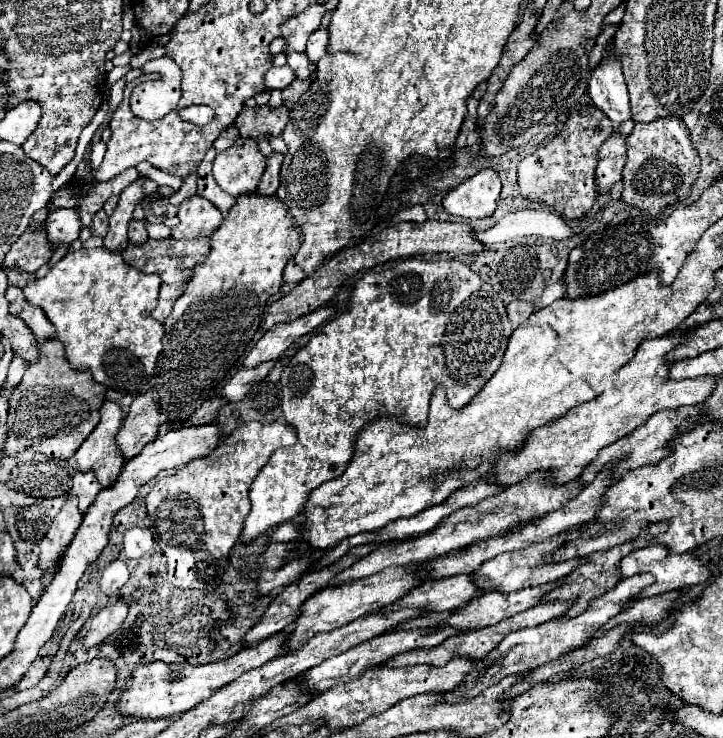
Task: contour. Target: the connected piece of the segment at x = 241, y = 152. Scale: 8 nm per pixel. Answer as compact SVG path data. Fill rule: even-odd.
M239 135L235 143L213 161L213 177L233 197L253 193L265 169L265 155L253 137Z

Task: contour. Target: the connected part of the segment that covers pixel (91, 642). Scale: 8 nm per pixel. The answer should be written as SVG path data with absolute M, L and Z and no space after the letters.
M119 599L119 601L117 601L115 605L111 605L111 607L101 609L101 611L91 619L91 627L89 627L89 631L87 631L85 639L83 639L85 649L91 649L91 647L103 643L103 641L105 641L107 637L111 637L113 633L117 633L119 627L123 625L125 617L127 617L127 609L129 609L129 605L127 605L123 599Z

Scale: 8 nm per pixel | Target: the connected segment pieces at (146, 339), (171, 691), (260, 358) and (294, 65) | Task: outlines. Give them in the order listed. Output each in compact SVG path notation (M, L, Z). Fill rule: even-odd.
M105 247L99 249L79 249L69 251L59 263L51 267L51 271L27 283L23 287L25 299L31 305L39 305L49 321L57 329L57 339L65 347L65 357L75 369L89 369L93 379L103 383L109 389L121 391L125 395L137 395L147 379L153 375L155 361L161 353L163 325L151 317L151 311L157 305L161 279L157 275L147 275L127 265L117 251L109 251Z
M283 633L269 637L267 641L261 641L259 645L251 645L235 653L233 657L207 663L207 665L189 665L189 663L165 663L165 661L151 661L141 663L133 669L133 673L125 679L123 689L135 689L143 693L155 693L155 695L119 695L115 701L115 711L121 717L129 719L159 719L159 717L173 717L179 713L185 713L187 709L195 707L199 701L207 699L219 685L227 685L229 681L235 681L235 677L271 661L279 655L279 641L283 641Z
M321 307L317 311L311 311L303 317L297 317L293 321L287 323L277 323L273 329L269 329L251 349L251 353L245 357L243 367L251 369L257 367L265 361L275 361L277 357L283 355L283 351L301 335L313 331L315 327L319 327L325 319L329 319L329 315L333 315L333 307Z
M289 53L287 65L293 69L297 79L309 79L309 75L315 71L315 63L307 61L305 53Z

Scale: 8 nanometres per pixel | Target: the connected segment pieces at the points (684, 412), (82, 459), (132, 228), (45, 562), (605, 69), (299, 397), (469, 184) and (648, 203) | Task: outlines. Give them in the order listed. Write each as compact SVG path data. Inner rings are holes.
M691 405L691 407L683 407L683 409L677 409L677 411L659 411L655 415L651 415L641 427L637 427L635 431L631 431L629 435L621 437L619 441L607 445L605 449L599 451L599 455L583 469L583 473L579 475L577 481L581 483L587 483L587 481L593 481L595 475L603 469L603 467L611 467L611 475L613 479L621 479L627 471L633 471L637 467L643 467L643 465L655 465L655 461L667 457L667 445L671 443L673 437L677 437L677 425L681 425L681 421L685 421L687 417L697 417L701 413L701 407L697 405Z
M105 401L99 409L99 415L99 425L79 447L75 461L79 469L91 469L97 475L101 487L107 487L111 481L115 481L125 461L115 441L123 421L123 409L113 401Z
M133 219L133 221L129 223L129 241L133 241L133 243L143 243L143 241L147 241L147 239L149 239L149 235L147 235L147 225L145 225L145 221Z
M65 493L61 511L55 515L51 527L47 529L45 537L39 543L39 547L41 547L39 567L43 571L47 567L51 567L63 555L63 551L69 547L75 531L79 529L79 521L83 521L83 513L77 509L75 497L71 493Z
M613 41L607 43L601 63L591 71L589 97L597 109L601 109L617 127L631 117L629 111L629 91L623 79L621 61L615 53Z
M409 257L397 259L391 269L381 269L381 273L365 273L351 287L347 309L327 321L327 333L315 333L281 373L283 415L285 421L297 429L297 445L277 449L255 477L249 489L251 511L245 519L241 541L247 543L263 531L299 515L313 487L343 473L359 429L373 417L381 413L403 413L407 423L423 427L435 385L447 389L447 399L455 409L467 405L495 369L499 369L511 333L513 327L507 319L503 299L493 291L491 283L485 283L459 259L417 261ZM329 415L335 419L329 421Z
M481 169L477 175L451 189L443 199L443 207L451 215L467 219L491 217L499 193L501 193L499 175L493 169Z
M659 117L651 123L635 123L627 137L627 163L623 169L621 199L639 207L649 219L661 209L683 201L699 173L699 155L691 143L689 131L679 117Z

